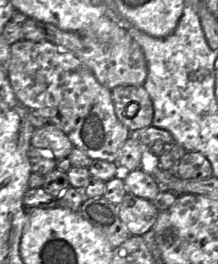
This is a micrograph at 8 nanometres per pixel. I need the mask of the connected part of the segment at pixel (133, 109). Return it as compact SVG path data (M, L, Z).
M118 86L111 94L117 118L131 133L152 126L153 101L143 86Z

